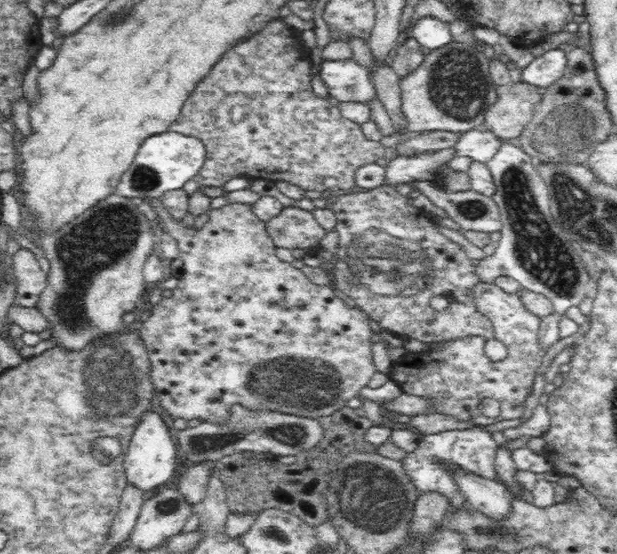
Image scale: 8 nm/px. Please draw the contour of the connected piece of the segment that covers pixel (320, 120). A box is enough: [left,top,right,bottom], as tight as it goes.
[170,18,386,196]

